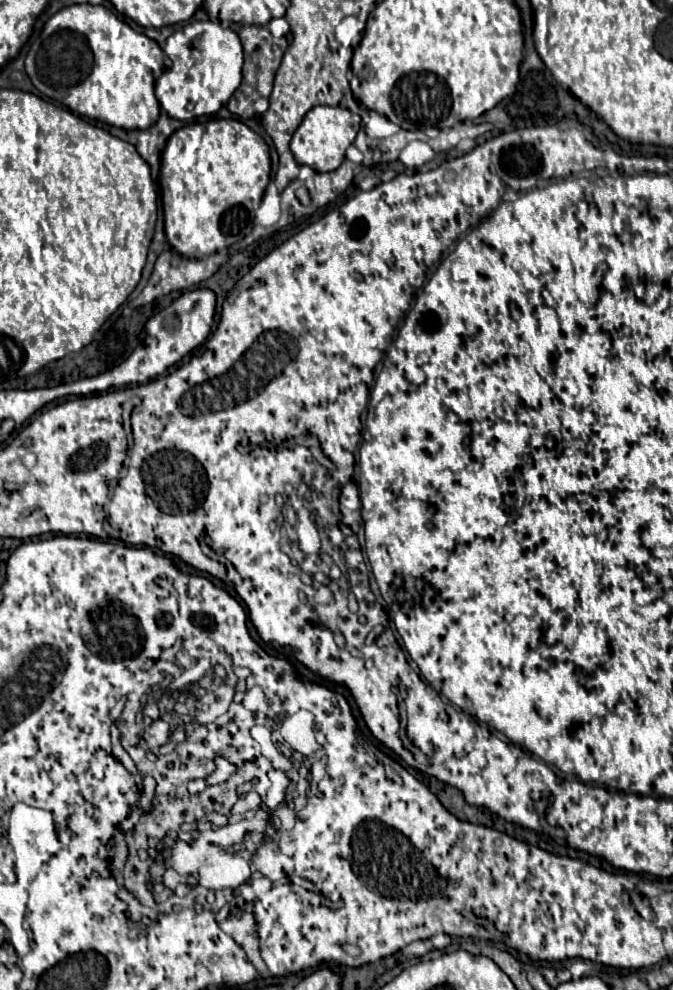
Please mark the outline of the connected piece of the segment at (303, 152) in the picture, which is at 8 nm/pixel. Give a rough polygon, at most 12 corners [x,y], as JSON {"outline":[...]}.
{"outline":[[318,105],[290,149],[300,165],[334,171],[356,139],[360,117]]}

